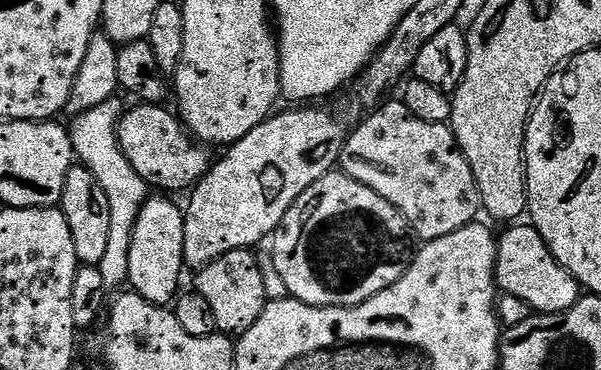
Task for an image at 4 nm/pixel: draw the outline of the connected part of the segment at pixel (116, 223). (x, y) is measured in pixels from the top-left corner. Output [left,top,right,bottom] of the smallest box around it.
[70,95,150,291]

